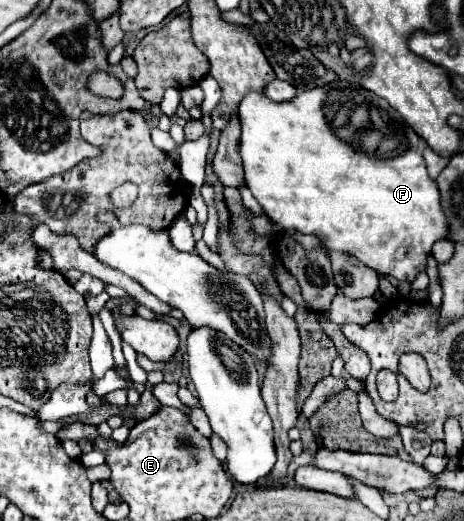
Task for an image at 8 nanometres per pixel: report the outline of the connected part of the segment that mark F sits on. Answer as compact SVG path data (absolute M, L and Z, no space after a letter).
M334 80L322 88L312 88L306 92L298 92L294 100L290 102L272 102L266 94L262 92L252 92L246 94L244 100L240 102L240 124L242 124L242 140L240 140L240 156L244 162L244 172L246 172L246 184L250 188L250 192L254 194L254 198L260 202L260 206L266 210L266 214L272 218L272 222L282 224L286 230L294 228L302 234L312 234L318 236L320 242L328 248L328 250L336 250L336 252L344 252L350 254L354 258L358 258L360 262L364 262L368 268L376 270L382 276L392 276L398 282L414 282L414 278L420 272L426 272L426 264L428 264L428 256L432 252L434 242L438 240L446 240L448 238L448 220L446 214L440 208L440 192L436 182L428 176L426 172L426 164L422 154L418 152L418 134L404 122L404 118L382 98L376 98L376 94L366 92L364 88L346 82L346 80Z

